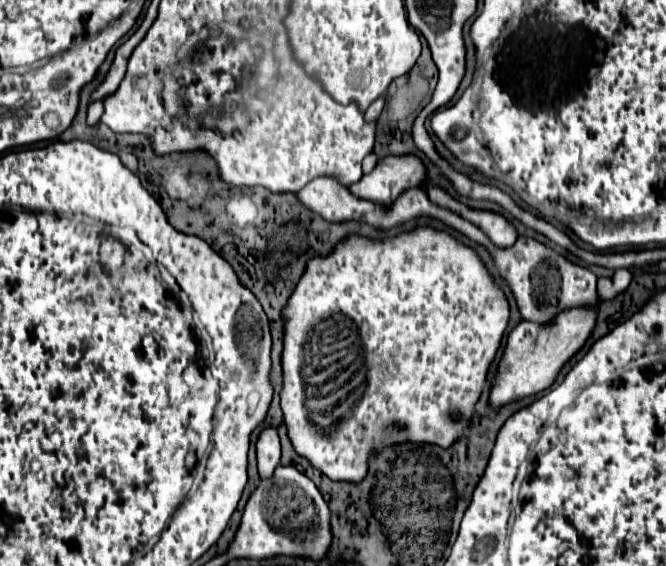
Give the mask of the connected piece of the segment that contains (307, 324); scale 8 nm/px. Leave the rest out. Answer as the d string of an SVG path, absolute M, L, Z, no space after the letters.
M416 227L414 231L400 233L388 239L368 239L362 235L348 235L332 255L324 259L310 259L304 275L300 277L296 289L292 291L284 307L284 351L282 351L282 391L280 407L284 413L284 423L294 451L304 457L314 469L332 481L360 483L368 473L368 459L376 455L380 447L392 447L400 443L432 443L440 447L450 447L456 439L464 437L472 423L476 403L484 391L488 371L496 353L500 349L502 335L510 321L510 305L496 285L486 265L474 249L460 243L444 231L432 227Z

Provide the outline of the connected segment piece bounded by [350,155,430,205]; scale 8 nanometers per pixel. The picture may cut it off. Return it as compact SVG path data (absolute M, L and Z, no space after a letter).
M390 155L388 159L380 159L372 173L350 185L350 191L362 199L390 205L404 189L424 185L430 185L428 171L416 155Z

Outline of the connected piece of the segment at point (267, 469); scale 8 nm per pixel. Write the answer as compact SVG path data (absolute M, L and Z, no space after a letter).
M274 427L262 429L258 443L256 443L256 453L258 453L260 477L268 479L272 471L280 465L280 439Z

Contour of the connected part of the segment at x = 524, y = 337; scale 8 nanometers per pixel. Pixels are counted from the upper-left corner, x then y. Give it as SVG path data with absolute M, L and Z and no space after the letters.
M576 307L572 311L564 311L564 315L556 315L556 323L552 325L522 321L516 329L512 329L508 335L504 357L498 365L498 377L490 393L490 403L494 407L500 407L514 399L522 399L548 389L556 381L560 369L586 343L596 325L596 317L598 317L596 307Z

